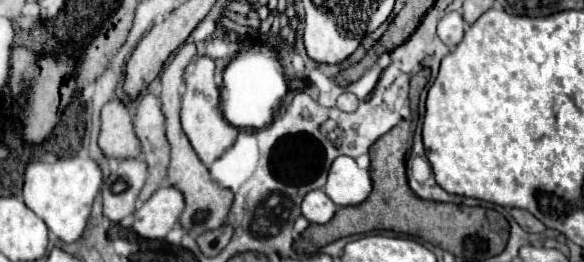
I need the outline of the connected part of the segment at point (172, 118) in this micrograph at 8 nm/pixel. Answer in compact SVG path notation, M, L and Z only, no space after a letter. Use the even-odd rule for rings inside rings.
M165 83L163 95L161 95L161 109L165 115L165 135L171 145L171 163L167 169L167 183L177 187L185 195L185 211L179 217L181 227L191 231L195 225L195 219L197 219L197 235L201 235L201 233L219 229L227 221L227 213L233 203L233 193L229 189L219 187L215 181L211 181L207 167L193 153L193 147L189 145L189 139L185 137L181 123L179 123L179 99L181 99L181 93L179 93L177 83L173 83L173 85Z

